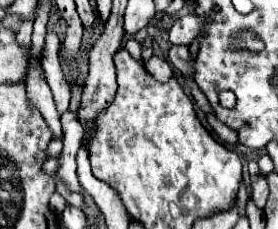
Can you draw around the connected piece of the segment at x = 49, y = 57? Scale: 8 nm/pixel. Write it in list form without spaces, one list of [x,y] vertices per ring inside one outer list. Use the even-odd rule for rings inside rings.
[[[47,32],[45,54],[43,54],[43,70],[45,70],[47,84],[51,86],[51,92],[55,96],[57,110],[59,110],[59,114],[63,114],[69,110],[71,92],[69,92],[69,84],[67,84],[67,78],[65,78],[65,72],[63,72],[63,66],[59,60],[59,48],[61,48],[61,42],[59,42],[57,34]]]

